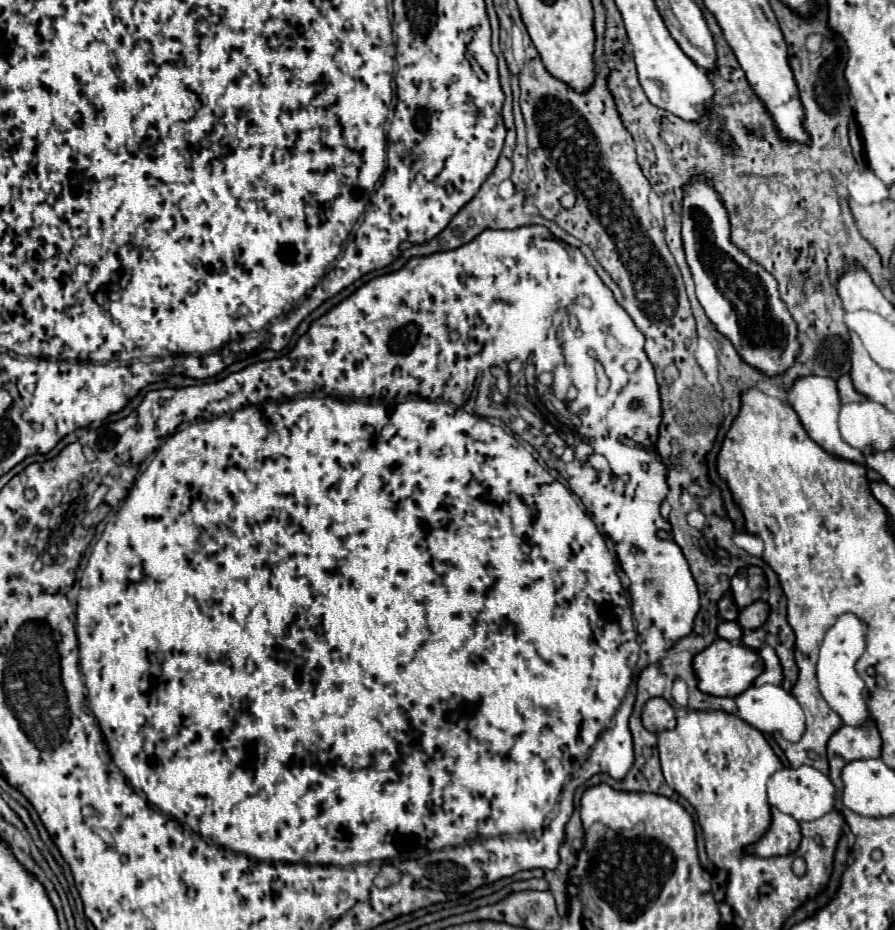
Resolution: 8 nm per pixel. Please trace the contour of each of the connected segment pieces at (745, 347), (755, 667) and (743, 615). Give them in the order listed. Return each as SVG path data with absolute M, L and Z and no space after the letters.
M692 175L682 191L684 191L684 197L682 197L680 237L682 237L686 261L688 261L694 285L696 285L696 297L706 317L732 343L738 357L752 369L764 373L766 377L776 377L788 371L800 355L800 341L798 341L798 323L794 321L786 303L780 297L778 281L760 263L750 259L740 247L736 247L730 241L728 211L724 207L722 197L718 195L718 191L712 187L712 183L706 177Z
M716 639L710 647L706 647L702 653L696 655L694 669L698 675L700 691L716 697L738 697L764 671L764 661L754 649L748 649L740 643L734 645L726 639Z
M756 601L756 603L752 603L750 607L744 607L744 609L740 611L738 623L740 623L742 629L748 629L748 631L760 629L760 627L766 623L768 613L770 613L768 603L766 603L766 601Z

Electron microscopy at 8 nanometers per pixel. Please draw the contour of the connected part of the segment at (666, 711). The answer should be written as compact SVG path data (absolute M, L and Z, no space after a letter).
M650 699L642 711L642 723L652 733L672 729L676 723L676 715L674 715L672 705L664 699Z

